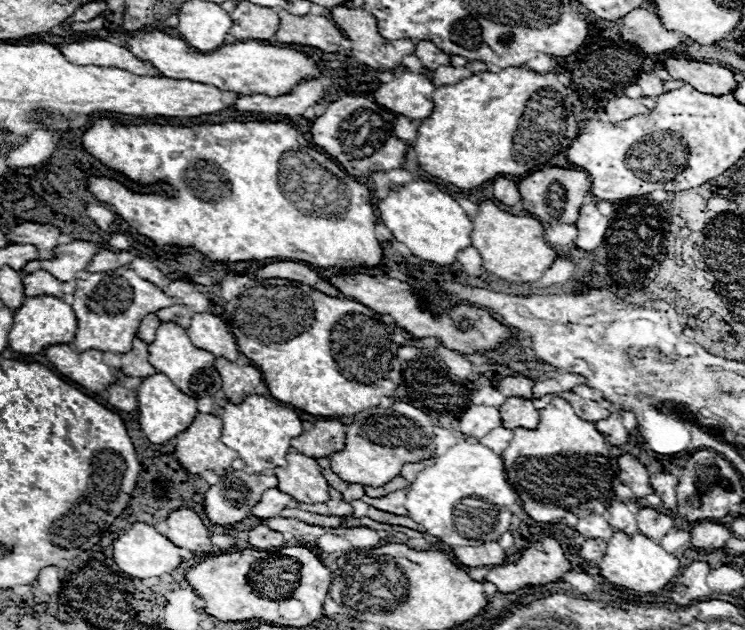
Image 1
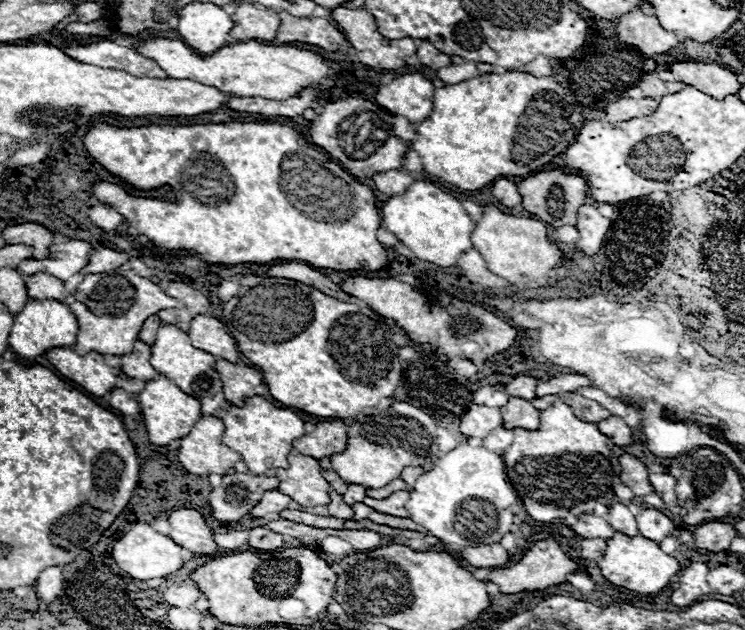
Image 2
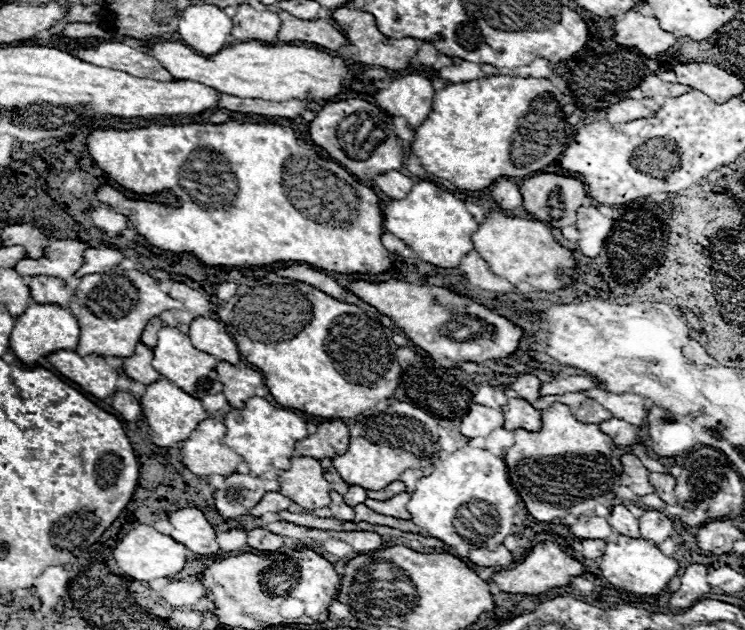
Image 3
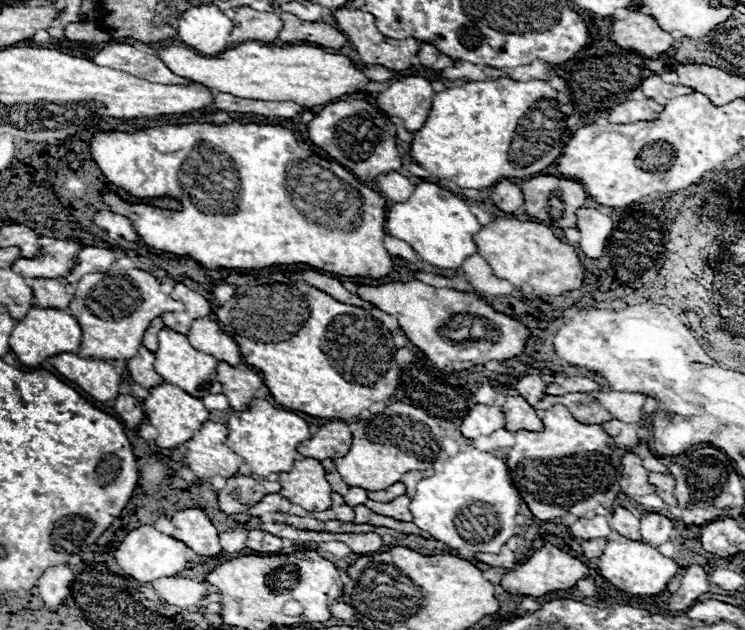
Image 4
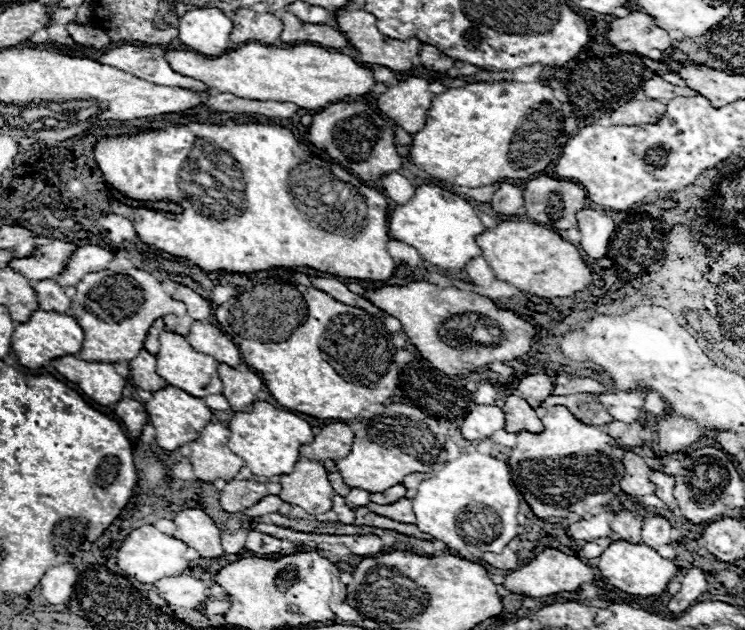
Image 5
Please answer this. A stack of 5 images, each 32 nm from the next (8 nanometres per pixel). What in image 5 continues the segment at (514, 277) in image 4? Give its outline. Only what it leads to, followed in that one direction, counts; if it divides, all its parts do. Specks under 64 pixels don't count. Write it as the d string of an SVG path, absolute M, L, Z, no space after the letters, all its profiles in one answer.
M500 220L494 228L486 228L480 236L476 236L476 244L498 280L506 280L518 290L540 298L572 296L592 282L592 274L582 262L578 248L540 224Z

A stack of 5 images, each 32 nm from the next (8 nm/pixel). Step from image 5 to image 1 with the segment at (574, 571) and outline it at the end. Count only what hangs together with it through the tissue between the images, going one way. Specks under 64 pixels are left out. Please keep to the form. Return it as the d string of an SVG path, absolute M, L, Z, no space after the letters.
M542 538L542 540L534 542L532 548L526 548L516 562L492 566L488 570L486 582L492 582L498 588L498 592L506 594L506 592L516 592L516 590L524 588L526 584L540 586L540 584L548 584L548 582L558 582L562 578L562 574L568 570L570 570L570 562L566 560L560 544L554 538Z

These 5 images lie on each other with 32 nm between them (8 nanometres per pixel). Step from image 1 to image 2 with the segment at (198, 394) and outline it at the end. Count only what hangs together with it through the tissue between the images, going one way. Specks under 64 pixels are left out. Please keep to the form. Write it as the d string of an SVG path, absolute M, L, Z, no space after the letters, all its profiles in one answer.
M162 324L160 330L156 332L156 342L150 346L150 364L170 378L182 392L186 392L192 398L204 398L204 396L214 396L216 392L222 390L222 380L214 368L216 358L204 350L198 350L190 344L190 338L184 330L172 326L172 324Z

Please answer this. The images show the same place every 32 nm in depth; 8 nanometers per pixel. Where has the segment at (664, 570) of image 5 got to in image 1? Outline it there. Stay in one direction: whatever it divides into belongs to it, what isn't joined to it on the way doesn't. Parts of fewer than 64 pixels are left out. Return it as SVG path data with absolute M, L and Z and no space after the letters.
M616 530L614 536L608 540L606 554L600 558L598 568L606 580L612 584L636 590L636 592L656 592L664 588L680 570L680 562L676 556L668 554L658 542L650 540L642 532L626 534Z

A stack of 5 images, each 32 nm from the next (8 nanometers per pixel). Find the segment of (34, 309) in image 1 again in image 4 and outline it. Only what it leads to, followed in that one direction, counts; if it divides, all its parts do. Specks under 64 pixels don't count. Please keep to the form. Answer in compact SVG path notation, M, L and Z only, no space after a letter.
M30 308L28 314L16 322L12 336L10 336L10 348L18 356L18 360L26 366L36 368L42 360L58 354L58 352L76 352L80 346L80 324L76 318L64 310L58 308Z

